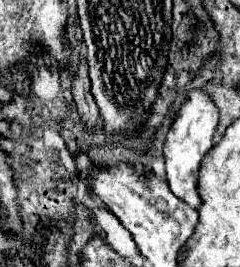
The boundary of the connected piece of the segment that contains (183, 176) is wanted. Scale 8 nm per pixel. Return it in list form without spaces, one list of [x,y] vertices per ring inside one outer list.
[[[190,89],[184,95],[180,109],[176,111],[174,121],[172,121],[166,141],[164,141],[164,165],[166,165],[166,177],[168,177],[170,191],[194,209],[198,209],[202,205],[198,187],[196,187],[198,169],[200,169],[200,161],[214,145],[216,125],[218,125],[218,107],[212,101],[212,97],[206,95],[202,89]]]

